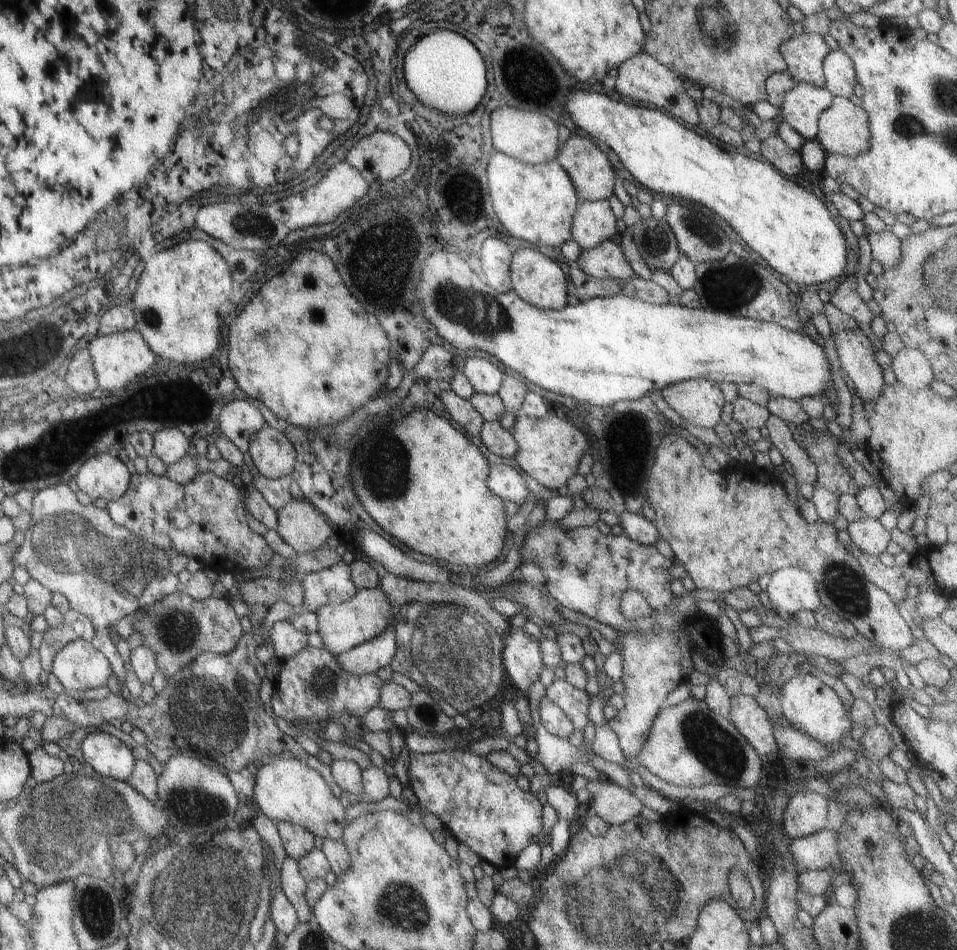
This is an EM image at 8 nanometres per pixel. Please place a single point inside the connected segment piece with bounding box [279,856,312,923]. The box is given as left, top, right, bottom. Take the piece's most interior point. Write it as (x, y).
(293, 887)

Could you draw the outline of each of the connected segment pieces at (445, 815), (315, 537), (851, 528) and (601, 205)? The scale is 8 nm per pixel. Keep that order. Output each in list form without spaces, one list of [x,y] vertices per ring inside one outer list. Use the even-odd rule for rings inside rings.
[[[439,750],[431,753],[403,751],[405,757],[403,772],[408,787],[413,791],[417,804],[432,813],[441,822],[443,829],[458,842],[473,851],[479,859],[498,870],[513,867],[517,854],[529,846],[539,844],[542,828],[542,805],[529,791],[517,787],[515,777],[491,766],[484,756],[476,756],[469,751]]]
[[[293,497],[287,501],[285,506],[276,510],[274,530],[299,555],[307,554],[325,546],[327,538],[331,536],[331,531],[336,531],[309,501],[305,498],[295,499]]]
[[[862,517],[857,521],[849,521],[845,531],[852,543],[861,552],[878,556],[889,544],[889,532],[881,526],[877,519]]]
[[[607,199],[580,201],[572,216],[570,238],[582,249],[596,247],[611,238],[615,229],[615,218]]]

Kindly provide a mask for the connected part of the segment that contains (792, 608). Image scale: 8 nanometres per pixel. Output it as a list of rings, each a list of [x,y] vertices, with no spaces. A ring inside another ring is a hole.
[[[784,567],[771,572],[770,575],[766,587],[761,591],[765,592],[773,611],[776,612],[780,608],[787,613],[793,614],[801,610],[813,611],[821,606],[817,590],[815,590],[816,585],[813,584],[813,578],[809,574],[805,574],[805,570]]]

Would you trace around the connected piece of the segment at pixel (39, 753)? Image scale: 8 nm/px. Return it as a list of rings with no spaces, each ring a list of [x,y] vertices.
[[[25,736],[20,744],[22,750],[26,753],[26,758],[30,767],[30,776],[35,779],[36,783],[48,782],[51,778],[59,776],[63,771],[64,763],[58,758],[58,756],[51,756],[39,746],[35,747],[34,743]]]

